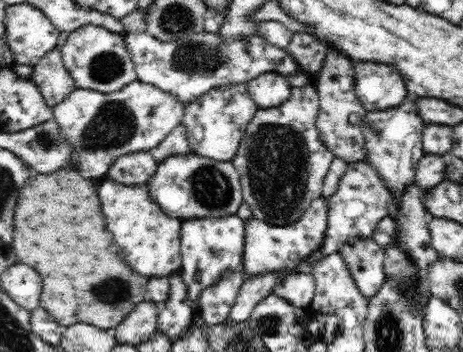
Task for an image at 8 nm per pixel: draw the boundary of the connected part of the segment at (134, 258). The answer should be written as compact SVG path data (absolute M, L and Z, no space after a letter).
M100 180L104 185L100 187L100 201L102 201L102 211L106 215L108 221L108 229L112 231L122 257L132 265L132 269L136 269L138 273L146 278L160 278L172 276L181 270L181 219L169 217L162 212L154 200L150 198L147 184L127 186L114 180Z

